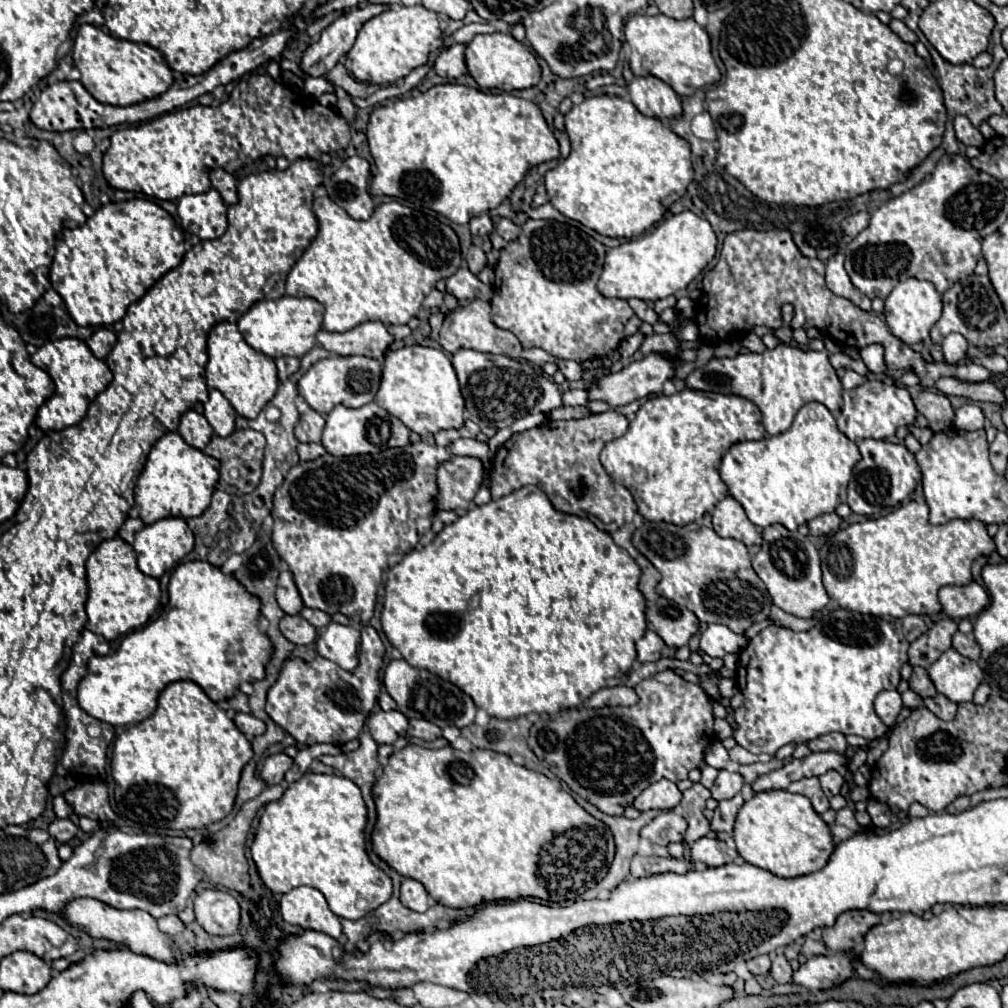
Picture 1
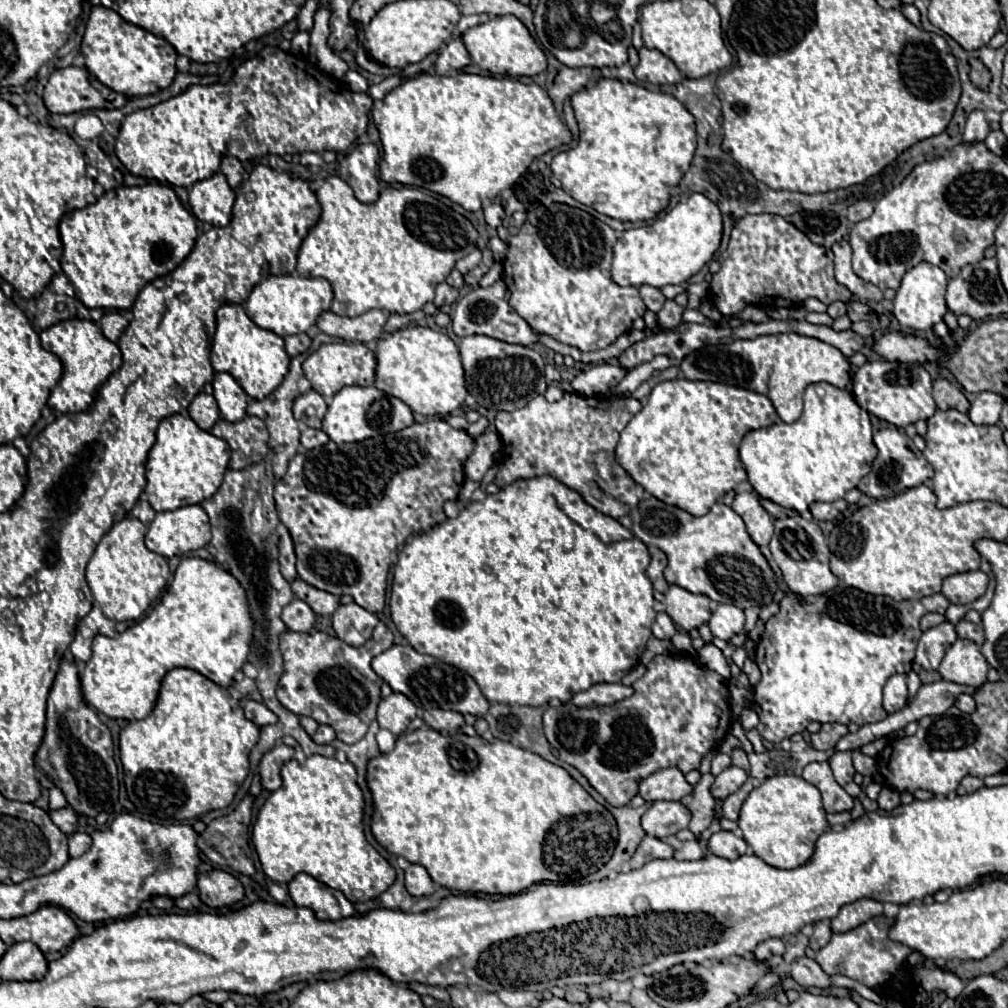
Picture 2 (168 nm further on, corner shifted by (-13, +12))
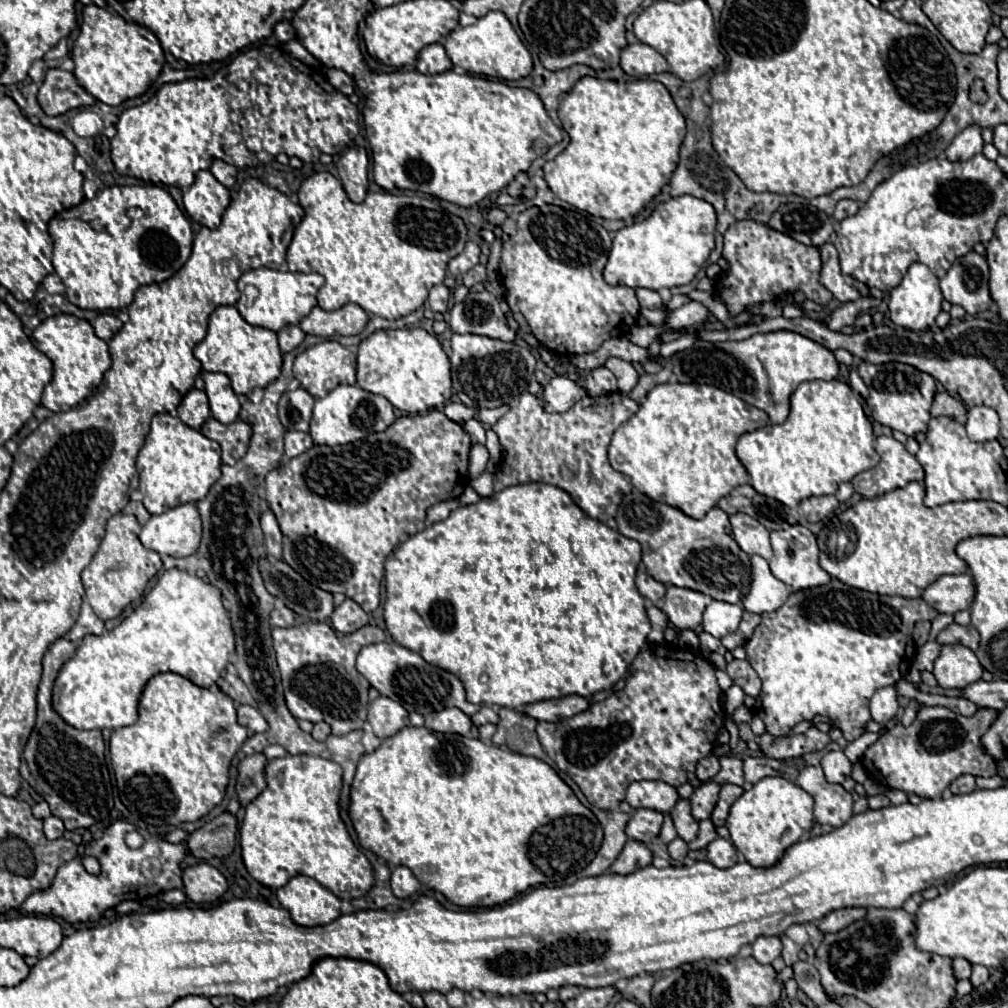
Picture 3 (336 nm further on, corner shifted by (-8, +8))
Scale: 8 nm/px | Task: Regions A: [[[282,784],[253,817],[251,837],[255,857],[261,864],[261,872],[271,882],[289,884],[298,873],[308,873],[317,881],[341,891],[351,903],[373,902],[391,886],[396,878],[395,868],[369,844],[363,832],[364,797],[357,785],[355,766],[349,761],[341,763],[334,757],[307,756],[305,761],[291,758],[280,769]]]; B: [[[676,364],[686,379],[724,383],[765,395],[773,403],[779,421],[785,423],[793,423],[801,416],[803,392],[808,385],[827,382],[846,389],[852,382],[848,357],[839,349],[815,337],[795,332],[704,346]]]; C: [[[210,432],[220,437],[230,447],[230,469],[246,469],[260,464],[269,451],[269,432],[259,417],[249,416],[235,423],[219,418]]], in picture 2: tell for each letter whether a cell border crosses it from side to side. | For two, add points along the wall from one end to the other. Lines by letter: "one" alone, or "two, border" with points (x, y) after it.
A: one
B: one
C: one

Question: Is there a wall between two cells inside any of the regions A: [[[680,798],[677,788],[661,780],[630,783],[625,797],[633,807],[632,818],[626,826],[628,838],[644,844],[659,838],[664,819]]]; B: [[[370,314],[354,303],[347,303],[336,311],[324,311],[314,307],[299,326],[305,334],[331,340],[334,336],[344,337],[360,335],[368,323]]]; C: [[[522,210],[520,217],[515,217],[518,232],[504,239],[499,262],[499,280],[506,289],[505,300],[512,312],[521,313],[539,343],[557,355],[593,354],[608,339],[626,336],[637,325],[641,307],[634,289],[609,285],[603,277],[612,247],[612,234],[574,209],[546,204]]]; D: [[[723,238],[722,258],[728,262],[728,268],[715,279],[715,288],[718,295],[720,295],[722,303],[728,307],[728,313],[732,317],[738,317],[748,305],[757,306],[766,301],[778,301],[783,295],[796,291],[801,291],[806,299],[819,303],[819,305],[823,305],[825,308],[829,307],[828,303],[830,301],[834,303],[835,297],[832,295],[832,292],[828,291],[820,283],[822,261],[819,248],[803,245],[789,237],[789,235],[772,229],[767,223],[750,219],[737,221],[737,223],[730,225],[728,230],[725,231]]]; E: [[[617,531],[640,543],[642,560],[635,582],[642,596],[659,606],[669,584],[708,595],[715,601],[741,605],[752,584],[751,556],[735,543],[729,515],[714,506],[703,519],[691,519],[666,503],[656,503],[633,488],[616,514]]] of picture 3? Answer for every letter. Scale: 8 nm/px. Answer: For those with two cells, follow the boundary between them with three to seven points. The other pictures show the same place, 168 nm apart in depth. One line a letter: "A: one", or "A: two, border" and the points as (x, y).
A: two, border (633, 810), (638, 807), (654, 808), (660, 810), (666, 816)
B: one
C: one
D: one
E: two, border (641, 564), (652, 577), (666, 586)

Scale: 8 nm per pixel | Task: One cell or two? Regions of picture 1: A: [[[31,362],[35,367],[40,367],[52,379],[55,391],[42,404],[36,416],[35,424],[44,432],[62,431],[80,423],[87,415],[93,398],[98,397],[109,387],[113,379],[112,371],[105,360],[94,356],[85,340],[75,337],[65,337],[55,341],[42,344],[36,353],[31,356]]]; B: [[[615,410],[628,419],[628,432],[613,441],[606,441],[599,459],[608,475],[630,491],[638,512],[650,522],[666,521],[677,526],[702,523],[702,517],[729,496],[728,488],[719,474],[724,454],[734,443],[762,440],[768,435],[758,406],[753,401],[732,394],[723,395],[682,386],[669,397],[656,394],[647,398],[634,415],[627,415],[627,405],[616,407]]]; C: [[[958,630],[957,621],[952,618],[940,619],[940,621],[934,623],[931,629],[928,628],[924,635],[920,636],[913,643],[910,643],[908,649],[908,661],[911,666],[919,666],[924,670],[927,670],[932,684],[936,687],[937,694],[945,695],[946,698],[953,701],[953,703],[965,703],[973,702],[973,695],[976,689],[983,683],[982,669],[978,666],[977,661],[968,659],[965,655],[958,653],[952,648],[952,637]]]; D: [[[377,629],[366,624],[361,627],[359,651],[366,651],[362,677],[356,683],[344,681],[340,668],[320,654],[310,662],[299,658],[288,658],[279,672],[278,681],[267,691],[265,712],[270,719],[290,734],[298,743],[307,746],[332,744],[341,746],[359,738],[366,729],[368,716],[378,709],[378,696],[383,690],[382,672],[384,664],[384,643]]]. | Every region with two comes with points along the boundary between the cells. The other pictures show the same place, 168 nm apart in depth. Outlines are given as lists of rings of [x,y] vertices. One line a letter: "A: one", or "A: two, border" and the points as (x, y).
A: one
B: one
C: two, border (951, 647), (938, 658), (927, 670)
D: one

